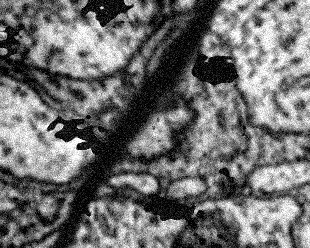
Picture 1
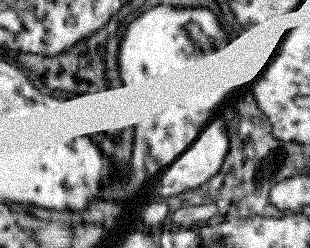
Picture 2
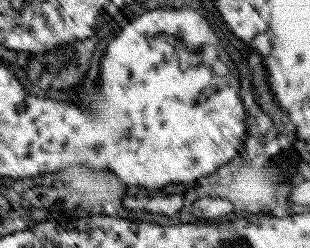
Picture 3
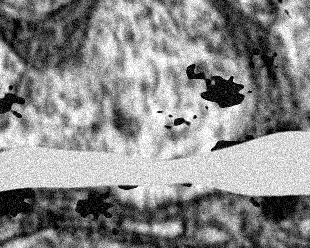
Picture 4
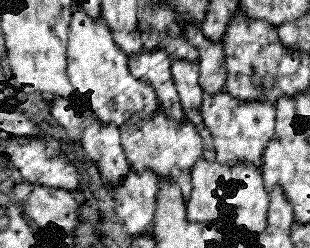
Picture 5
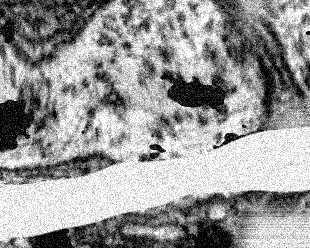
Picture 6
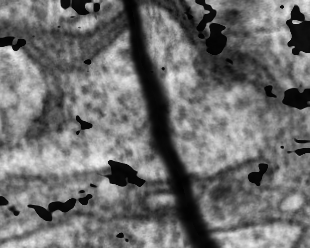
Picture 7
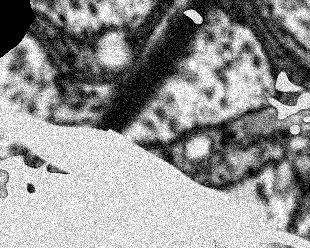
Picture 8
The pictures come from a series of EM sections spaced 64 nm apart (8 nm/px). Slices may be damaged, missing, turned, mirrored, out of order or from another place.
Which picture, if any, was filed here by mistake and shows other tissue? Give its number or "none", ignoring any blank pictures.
5

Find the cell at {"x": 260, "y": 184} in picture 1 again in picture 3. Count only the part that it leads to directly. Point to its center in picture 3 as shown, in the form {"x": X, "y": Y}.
{"x": 309, "y": 192}

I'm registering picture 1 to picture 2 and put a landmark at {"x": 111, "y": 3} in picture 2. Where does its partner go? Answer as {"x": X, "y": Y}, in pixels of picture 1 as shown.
{"x": 136, "y": 30}

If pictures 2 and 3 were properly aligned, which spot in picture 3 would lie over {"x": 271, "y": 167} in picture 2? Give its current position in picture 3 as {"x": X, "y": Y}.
{"x": 285, "y": 168}

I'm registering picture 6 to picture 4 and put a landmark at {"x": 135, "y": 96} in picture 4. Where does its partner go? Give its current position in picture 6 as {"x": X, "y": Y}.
{"x": 130, "y": 78}

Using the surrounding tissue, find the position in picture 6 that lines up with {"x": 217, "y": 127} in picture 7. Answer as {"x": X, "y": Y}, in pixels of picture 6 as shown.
{"x": 236, "y": 109}

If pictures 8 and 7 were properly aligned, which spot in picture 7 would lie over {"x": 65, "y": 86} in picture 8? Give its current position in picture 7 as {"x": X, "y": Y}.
{"x": 48, "y": 76}

